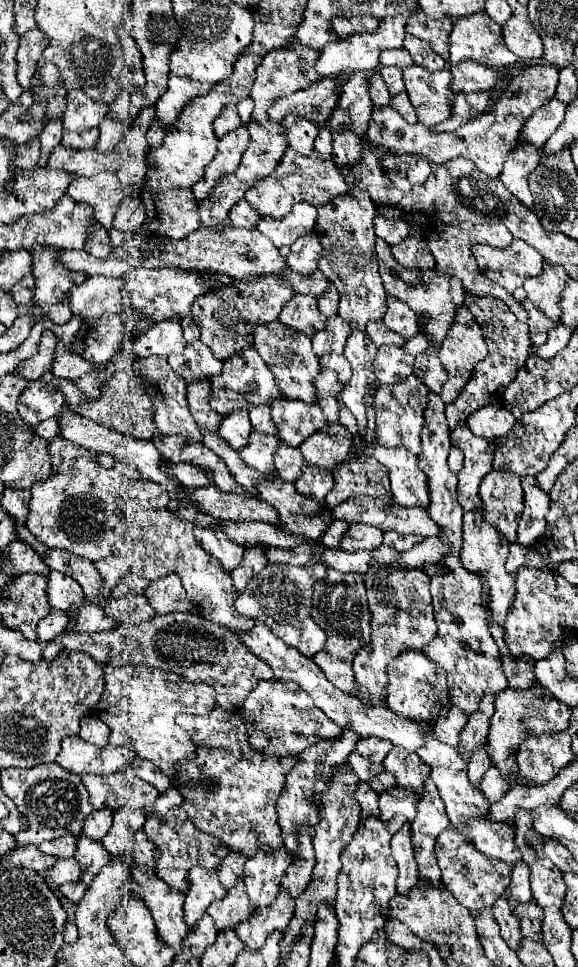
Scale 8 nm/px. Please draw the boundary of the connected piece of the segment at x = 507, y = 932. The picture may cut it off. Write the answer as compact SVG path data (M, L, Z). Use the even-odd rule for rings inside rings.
M507 895L497 897L497 901L493 903L493 915L499 923L501 937L505 939L505 943L511 949L517 949L521 945L521 927L519 927L519 919L515 917L515 913L507 903Z

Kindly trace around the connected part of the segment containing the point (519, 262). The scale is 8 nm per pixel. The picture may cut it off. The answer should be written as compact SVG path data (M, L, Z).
M513 241L505 249L495 249L491 245L473 245L473 257L479 269L491 281L497 281L509 293L523 285L531 275L539 275L543 269L543 257L525 241Z

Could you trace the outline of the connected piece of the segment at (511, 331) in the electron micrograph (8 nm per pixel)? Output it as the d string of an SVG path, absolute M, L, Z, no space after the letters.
M467 295L465 297L465 305L475 315L479 327L483 329L485 341L489 345L489 355L477 365L477 369L473 369L473 377L469 379L469 383L465 385L465 389L461 391L461 395L457 397L457 401L453 401L451 405L447 405L447 409L445 409L447 423L449 423L451 431L457 429L457 425L461 421L465 421L473 411L477 411L477 409L481 409L485 405L501 403L501 397L503 397L507 385L517 377L517 371L525 365L525 359L531 355L531 343L529 343L527 323L519 321L509 311L509 307L503 301Z

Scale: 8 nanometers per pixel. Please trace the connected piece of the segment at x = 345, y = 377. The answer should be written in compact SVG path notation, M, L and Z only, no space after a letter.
M336 353L326 354L319 360L323 369L331 369L337 373L340 383L349 383L352 376L352 370L349 362L344 355Z

